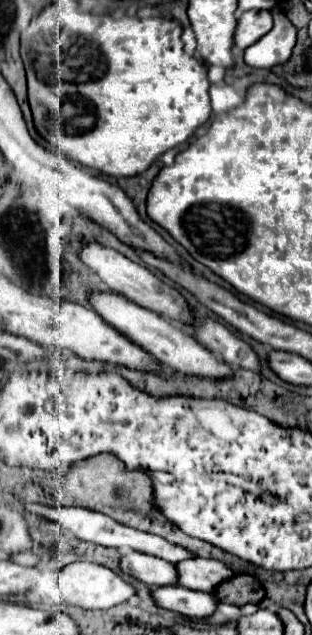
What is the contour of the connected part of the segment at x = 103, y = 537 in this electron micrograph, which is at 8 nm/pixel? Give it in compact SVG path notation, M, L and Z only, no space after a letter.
M25 504L25 510L31 512L31 514L41 516L41 518L47 518L47 520L57 522L61 528L65 528L67 532L71 532L79 540L85 540L85 542L91 542L91 544L99 544L99 546L107 546L107 548L119 548L121 552L125 552L125 550L137 550L137 552L143 552L143 554L151 554L151 556L163 558L163 560L173 562L173 564L193 556L185 548L175 546L175 544L169 544L163 538L157 538L155 534L147 534L147 532L139 532L135 528L127 528L127 526L123 526L123 524L119 524L119 522L103 516L103 514L91 512L91 510L83 510L83 508L63 508L63 506L51 508L51 506L43 506L43 504Z

